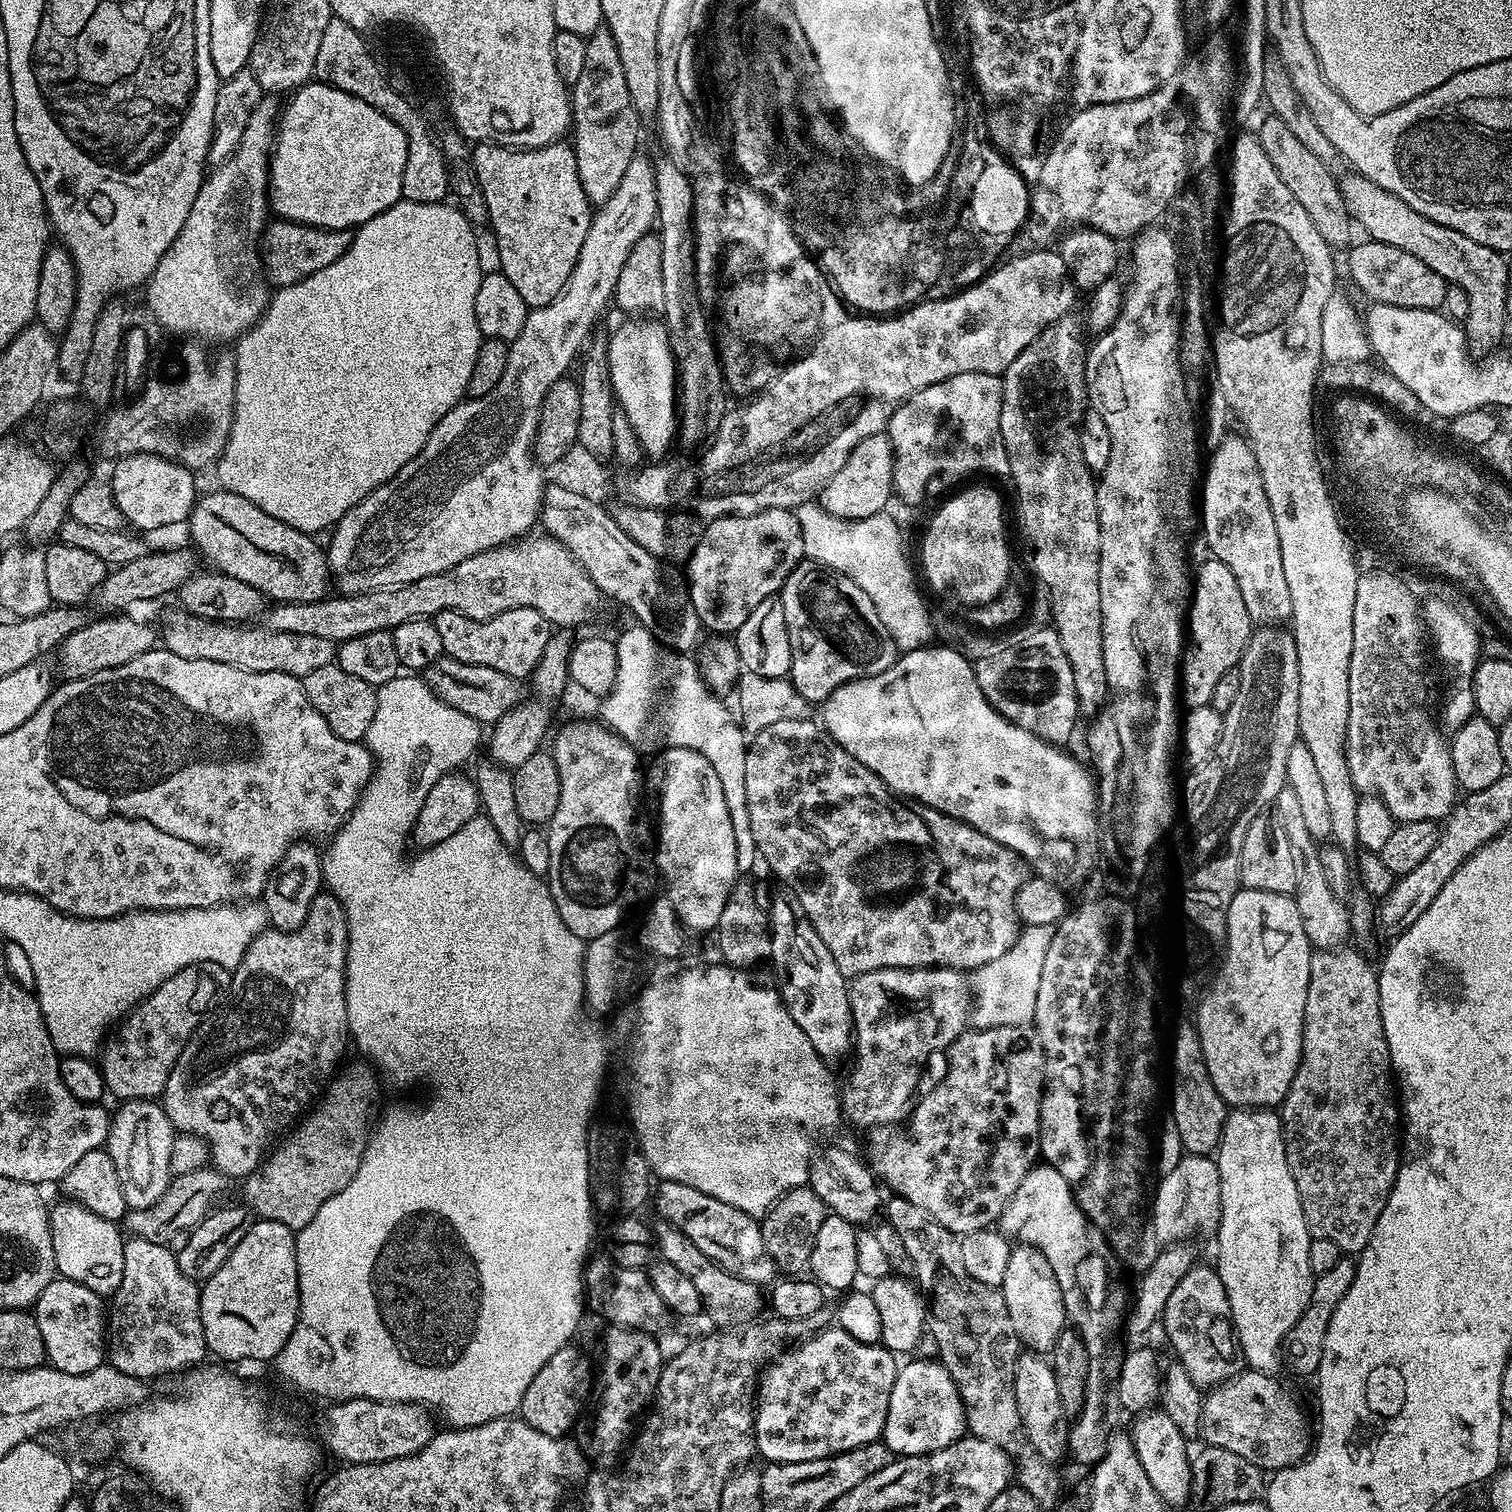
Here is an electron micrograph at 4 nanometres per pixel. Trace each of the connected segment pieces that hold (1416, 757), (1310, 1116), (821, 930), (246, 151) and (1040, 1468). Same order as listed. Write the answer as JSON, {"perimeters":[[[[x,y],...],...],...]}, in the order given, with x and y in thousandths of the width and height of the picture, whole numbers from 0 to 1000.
{"perimeters":[[[[907,376],[905,378],[900,378],[898,391],[896,393],[896,430],[893,430],[893,478],[890,484],[890,501],[897,524],[911,525],[913,529],[917,530],[921,540],[927,545],[941,542],[954,543],[960,538],[964,529],[964,519],[960,509],[960,495],[956,487],[955,488],[952,485],[953,479],[951,476],[950,479],[950,476],[944,469],[944,439],[942,437],[942,423],[943,426],[943,412],[940,397],[937,397],[936,393],[921,378],[915,378],[913,376]]],[[[892,626],[874,627],[868,630],[866,652],[864,655],[864,671],[861,681],[861,697],[858,702],[858,708],[856,710],[856,716],[853,716],[853,721],[849,730],[846,731],[845,735],[849,745],[851,766],[853,769],[853,776],[856,776],[856,784],[858,784],[858,792],[861,792],[861,803],[864,803],[865,815],[872,819],[880,819],[886,825],[887,829],[899,829],[903,824],[903,821],[906,821],[906,816],[909,816],[911,803],[914,803],[917,798],[917,792],[919,792],[919,787],[923,781],[923,774],[927,769],[927,759],[925,756],[927,733],[922,722],[922,710],[919,702],[919,694],[917,692],[917,681],[914,681],[913,646],[909,638],[907,638],[901,630]]],[[[538,476],[514,478],[497,487],[493,499],[493,533],[496,533],[496,549],[499,549],[502,568],[505,571],[506,569],[509,575],[516,581],[514,583],[526,592],[530,602],[533,602],[533,607],[536,607],[538,615],[541,615],[541,620],[546,623],[546,628],[549,628],[552,636],[554,636],[554,642],[557,642],[559,647],[584,640],[632,640],[640,644],[644,640],[652,639],[652,636],[657,636],[657,634],[663,634],[676,616],[671,594],[676,583],[679,583],[681,579],[679,570],[671,565],[671,562],[663,560],[663,557],[652,554],[649,549],[644,549],[644,546],[628,541],[606,529],[593,526],[583,515],[581,515],[581,512],[578,512],[578,509],[573,509],[567,501],[560,499],[550,486]]],[[[173,65],[165,75],[165,81],[163,81],[160,94],[157,94],[153,104],[137,114],[131,126],[131,131],[128,131],[128,136],[126,136],[126,142],[123,142],[120,152],[118,152],[118,157],[115,157],[110,168],[107,168],[104,176],[97,186],[98,204],[101,206],[101,210],[110,219],[122,222],[119,224],[129,224],[132,226],[153,226],[165,219],[177,204],[179,186],[175,182],[172,163],[179,146],[177,110],[180,108],[184,84],[184,69],[183,71],[180,66],[182,65]]],[[[594,790],[587,794],[586,802],[587,804],[586,809],[594,813],[599,824],[599,829],[603,835],[603,843],[607,850],[609,855],[612,858],[615,863],[615,886],[619,888],[618,896],[622,901],[626,903],[628,911],[634,917],[634,922],[638,928],[638,941],[640,946],[644,950],[649,951],[649,954],[655,954],[661,958],[665,959],[665,962],[669,966],[671,981],[684,993],[687,993],[688,999],[700,998],[702,994],[701,989],[704,987],[704,981],[701,979],[701,974],[696,966],[689,964],[687,959],[681,956],[681,951],[679,951],[679,946],[676,943],[676,935],[673,935],[673,925],[671,925],[671,906],[676,894],[676,890],[671,882],[671,877],[668,874],[668,866],[665,866],[665,858],[661,852],[649,851],[645,845],[642,845],[639,841],[639,837],[636,835],[636,824],[635,817],[633,815],[626,813],[612,800],[604,798],[604,795],[599,795],[599,792]]]]}

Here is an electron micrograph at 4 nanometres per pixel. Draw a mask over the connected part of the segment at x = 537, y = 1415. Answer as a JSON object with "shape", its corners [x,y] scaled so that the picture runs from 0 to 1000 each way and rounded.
{"shape":[[[380,890],[369,893],[369,896],[366,896],[366,898],[364,898],[364,901],[361,901],[361,903],[353,909],[353,914],[348,917],[348,922],[344,928],[343,938],[353,943],[353,946],[358,946],[358,948],[375,950],[382,944],[384,938],[384,933],[386,931],[387,933],[388,927],[392,918],[393,905],[389,903],[388,898]]]}

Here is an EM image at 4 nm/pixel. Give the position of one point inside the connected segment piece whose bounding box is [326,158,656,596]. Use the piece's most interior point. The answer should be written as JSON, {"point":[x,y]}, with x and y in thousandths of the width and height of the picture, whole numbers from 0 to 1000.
{"point":[315,321]}

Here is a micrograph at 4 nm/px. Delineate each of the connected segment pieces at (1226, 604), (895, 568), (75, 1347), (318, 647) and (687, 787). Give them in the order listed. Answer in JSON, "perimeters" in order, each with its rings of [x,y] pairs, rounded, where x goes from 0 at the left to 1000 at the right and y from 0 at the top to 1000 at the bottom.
{"perimeters":[[[[799,369],[794,376],[790,376],[787,401],[784,405],[784,428],[780,437],[779,458],[786,468],[802,465],[803,454],[806,454],[808,446],[819,440],[829,417],[827,406],[824,406],[824,398],[821,398],[821,390],[819,390],[819,384],[813,374]]],[[[541,332],[529,333],[525,338],[530,348],[532,368],[535,371],[544,373],[546,376],[556,378],[560,382],[570,388],[570,390],[573,390],[573,394],[575,395],[575,398],[578,398],[578,403],[581,403],[583,414],[589,417],[589,422],[591,422],[596,432],[612,429],[617,425],[619,420],[617,405],[614,405],[614,402],[606,390],[606,381],[601,374],[595,349],[587,340],[560,344],[549,340]]],[[[38,845],[24,858],[22,870],[28,882],[30,897],[34,904],[44,909],[57,909],[69,900],[70,865],[68,859],[59,851]]],[[[116,403],[111,407],[107,415],[107,426],[112,431],[126,437],[147,438],[166,444],[186,444],[200,448],[205,443],[220,438],[221,426],[216,422],[208,422],[208,419],[187,419],[176,415],[147,413],[144,410],[134,410],[125,405]]],[[[440,495],[438,497],[433,501],[434,503],[431,505],[431,509],[428,509],[427,519],[430,522],[434,523],[434,537],[437,539],[437,546],[433,548],[433,574],[438,581],[442,584],[440,592],[442,596],[446,599],[446,602],[448,604],[450,611],[456,617],[458,616],[468,616],[470,617],[475,612],[475,607],[478,607],[478,601],[480,600],[480,594],[483,591],[483,589],[488,584],[488,567],[485,565],[485,546],[483,546],[483,536],[480,536],[480,528],[478,525],[478,517],[475,515],[475,511],[472,510],[472,507],[470,507],[470,504],[467,504],[467,501],[464,501],[464,499],[462,499],[462,496],[454,496],[453,495]]]]}

